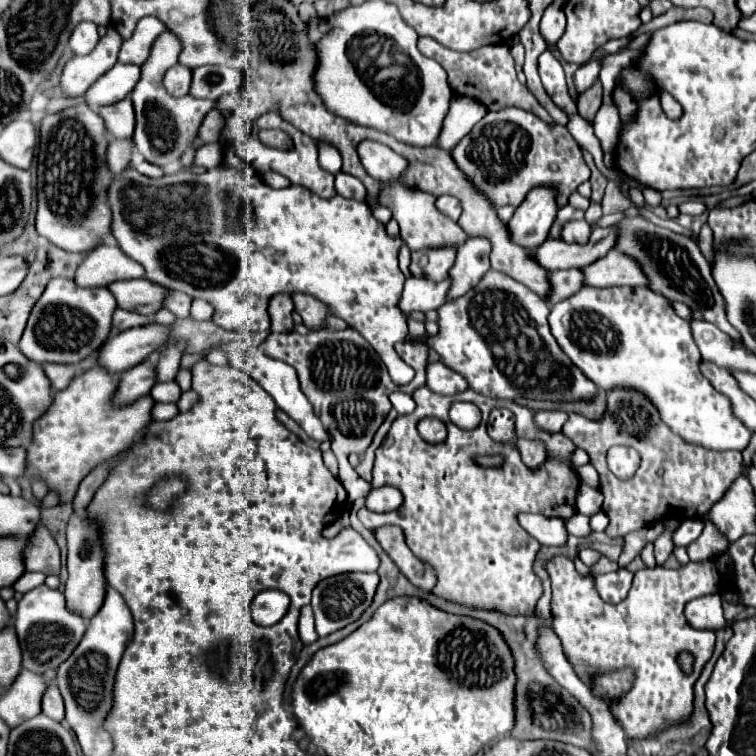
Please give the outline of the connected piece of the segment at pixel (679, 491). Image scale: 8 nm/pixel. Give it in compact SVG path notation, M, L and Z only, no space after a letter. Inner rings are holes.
M609 392L607 414L601 422L571 414L561 432L591 456L591 464L599 472L604 496L602 511L609 518L605 534L611 538L625 536L669 516L703 518L741 472L739 452L713 452L681 440L681 436L669 432L669 428L661 424L657 410L643 396L637 396L637 392ZM613 444L633 446L641 454L641 466L631 480L619 480L607 468L605 454ZM659 468L665 470L663 476L657 474Z

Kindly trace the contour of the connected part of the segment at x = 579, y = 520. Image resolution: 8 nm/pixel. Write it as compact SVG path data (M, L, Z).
M577 512L573 518L569 518L569 520L565 522L565 526L567 526L567 532L573 534L573 536L581 536L581 538L585 538L585 536L591 534L589 518L583 516L583 514L579 514L579 512Z

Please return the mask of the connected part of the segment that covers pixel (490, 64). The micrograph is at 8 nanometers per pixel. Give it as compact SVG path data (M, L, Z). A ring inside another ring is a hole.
M421 36L419 42L417 42L417 46L419 46L419 50L421 50L423 56L433 58L435 62L439 62L445 68L445 72L449 76L449 86L451 86L451 90L455 94L473 98L473 100L481 102L487 110L501 110L501 108L507 108L507 106L523 108L527 112L533 112L545 124L553 124L553 120L547 114L547 110L537 102L537 98L527 90L527 86L523 86L523 84L517 82L515 62L513 62L513 58L509 54L509 46L507 44L483 46L483 48L473 50L473 52L455 52L455 50L449 50L449 48L441 46L433 38Z

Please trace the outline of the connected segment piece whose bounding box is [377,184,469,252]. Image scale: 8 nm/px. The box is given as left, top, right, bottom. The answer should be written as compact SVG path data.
M393 184L393 186L387 186L381 190L381 194L377 196L381 204L385 204L387 208L391 208L393 212L393 218L399 222L401 226L401 236L405 240L405 244L409 246L411 252L417 252L417 250L423 250L423 248L457 248L461 246L469 236L461 230L461 226L445 216L441 216L435 208L435 196L433 194L427 194L427 192L421 192L417 188L405 188L405 186L399 186L399 184Z

